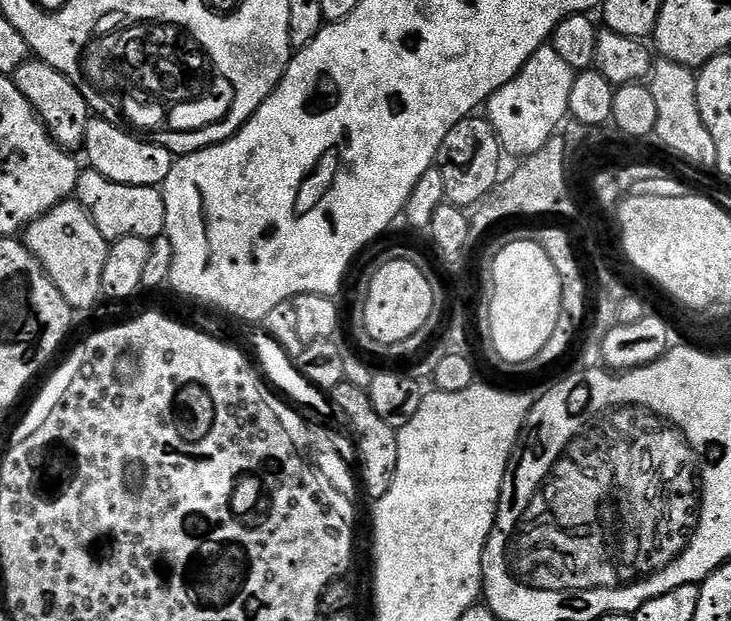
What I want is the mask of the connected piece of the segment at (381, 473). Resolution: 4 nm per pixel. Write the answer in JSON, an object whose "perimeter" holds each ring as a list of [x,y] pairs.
{"perimeter":[[[344,380],[332,388],[330,399],[335,411],[345,412],[352,423],[352,432],[356,435],[356,452],[360,455],[359,483],[360,480],[364,483],[364,492],[369,496],[369,501],[380,500],[386,494],[386,490],[390,490],[390,482],[394,482],[394,474],[398,470],[397,429],[392,428],[390,422],[378,418],[378,414],[374,414],[374,402],[370,402],[366,388],[359,388]]]}

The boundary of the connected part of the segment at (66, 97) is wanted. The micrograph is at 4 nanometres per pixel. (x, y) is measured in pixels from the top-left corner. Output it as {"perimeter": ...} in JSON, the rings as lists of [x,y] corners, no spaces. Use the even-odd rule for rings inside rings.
{"perimeter":[[[29,58],[22,66],[18,66],[16,72],[11,73],[11,78],[18,86],[18,90],[22,90],[26,102],[30,102],[30,106],[44,123],[52,139],[61,148],[83,149],[90,109],[86,98],[82,98],[78,86],[74,86],[74,82],[70,82],[70,78],[66,78],[66,74],[54,70],[54,66],[50,66],[45,60]]]}

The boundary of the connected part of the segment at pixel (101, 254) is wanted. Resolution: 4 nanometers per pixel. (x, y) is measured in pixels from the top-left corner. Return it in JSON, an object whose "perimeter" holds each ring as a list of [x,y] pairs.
{"perimeter":[[[75,198],[66,199],[61,204],[54,205],[49,212],[42,214],[34,223],[28,225],[22,233],[22,242],[32,251],[34,258],[38,258],[48,277],[55,282],[60,293],[66,298],[66,302],[74,310],[92,308],[96,304],[96,299],[101,299],[102,270],[106,267],[106,254],[110,244],[104,239],[98,226],[94,226],[90,214]]]}

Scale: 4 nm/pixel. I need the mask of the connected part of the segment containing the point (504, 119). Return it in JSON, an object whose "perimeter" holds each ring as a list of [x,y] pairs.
{"perimeter":[[[551,46],[540,48],[522,66],[522,70],[506,86],[488,97],[486,118],[500,139],[501,149],[515,158],[533,156],[565,123],[570,106],[570,86],[576,72]]]}

